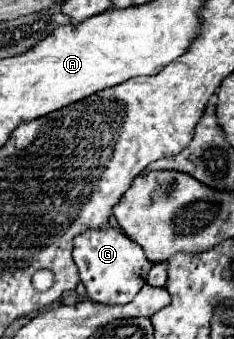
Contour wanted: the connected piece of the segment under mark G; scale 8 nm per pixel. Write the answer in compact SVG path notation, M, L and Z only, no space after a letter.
M103 228L103 230L89 230L75 238L73 258L81 274L81 282L87 288L87 296L99 304L127 304L135 298L135 294L145 286L147 272L151 268L149 260L143 254L143 248L129 240L117 228Z

